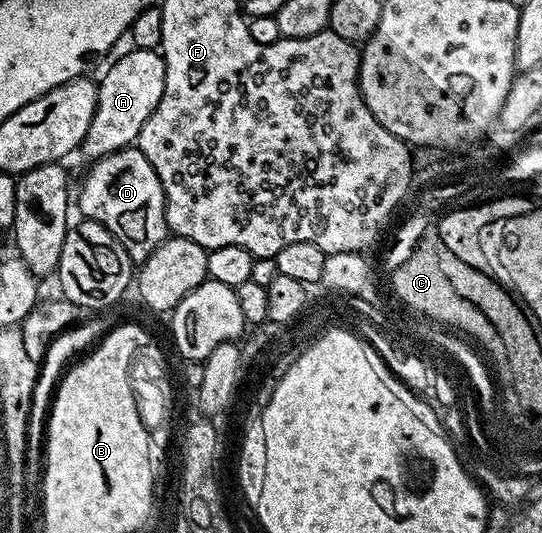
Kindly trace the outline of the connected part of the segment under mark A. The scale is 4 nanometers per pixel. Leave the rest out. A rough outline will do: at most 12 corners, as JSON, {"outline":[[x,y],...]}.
{"outline":[[132,48],[99,81],[88,162],[135,145],[158,102],[159,51]]}

